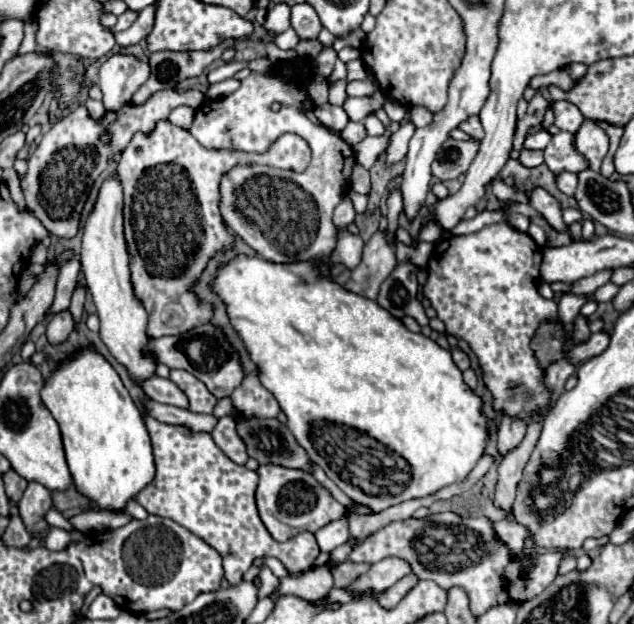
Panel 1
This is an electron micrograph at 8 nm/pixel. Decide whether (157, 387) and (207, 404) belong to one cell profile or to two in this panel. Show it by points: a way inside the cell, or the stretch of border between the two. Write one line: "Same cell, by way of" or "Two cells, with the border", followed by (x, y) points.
Two cells, with the border (169, 377), (185, 393), (185, 396), (187, 396), (188, 409)

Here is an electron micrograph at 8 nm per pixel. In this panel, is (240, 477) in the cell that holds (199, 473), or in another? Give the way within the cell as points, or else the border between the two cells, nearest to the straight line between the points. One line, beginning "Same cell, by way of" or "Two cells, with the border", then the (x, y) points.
Same cell, by way of (211, 477), (221, 491), (243, 484)

